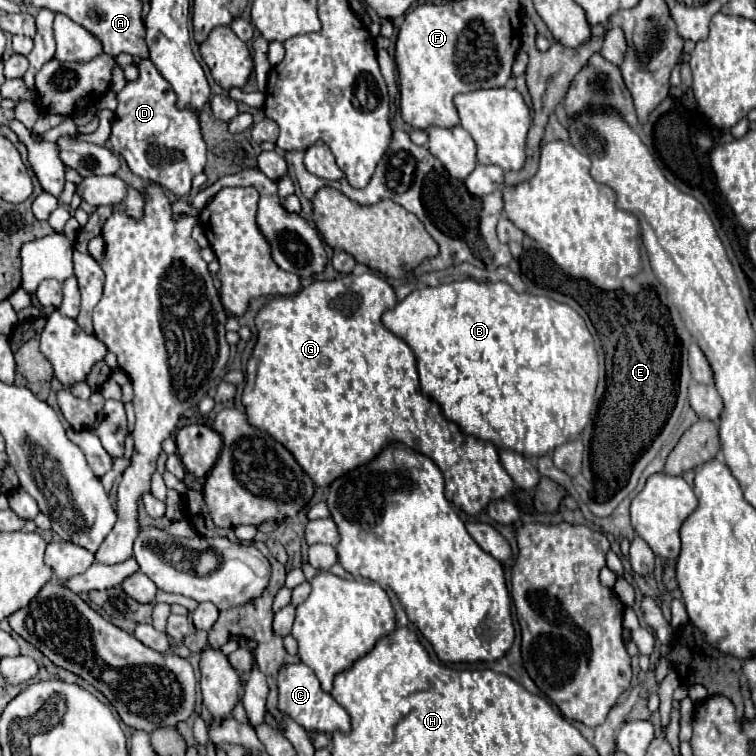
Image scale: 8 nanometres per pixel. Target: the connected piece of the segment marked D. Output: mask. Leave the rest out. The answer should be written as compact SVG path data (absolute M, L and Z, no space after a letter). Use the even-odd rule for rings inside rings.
M149 58L141 60L137 68L139 78L135 82L127 82L127 86L117 94L119 106L115 120L111 122L109 136L111 150L117 152L139 178L159 182L175 196L187 196L193 176L203 172L207 162L199 116L191 110L175 108L175 92Z

